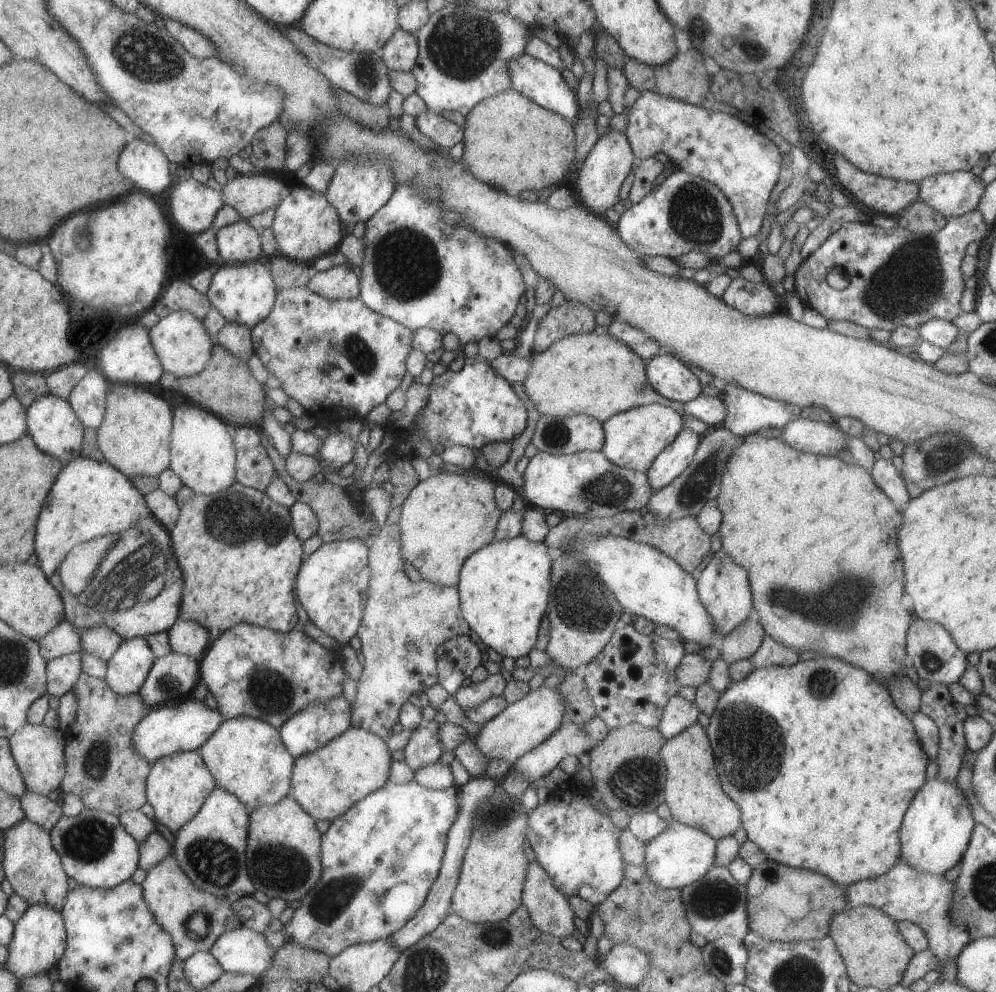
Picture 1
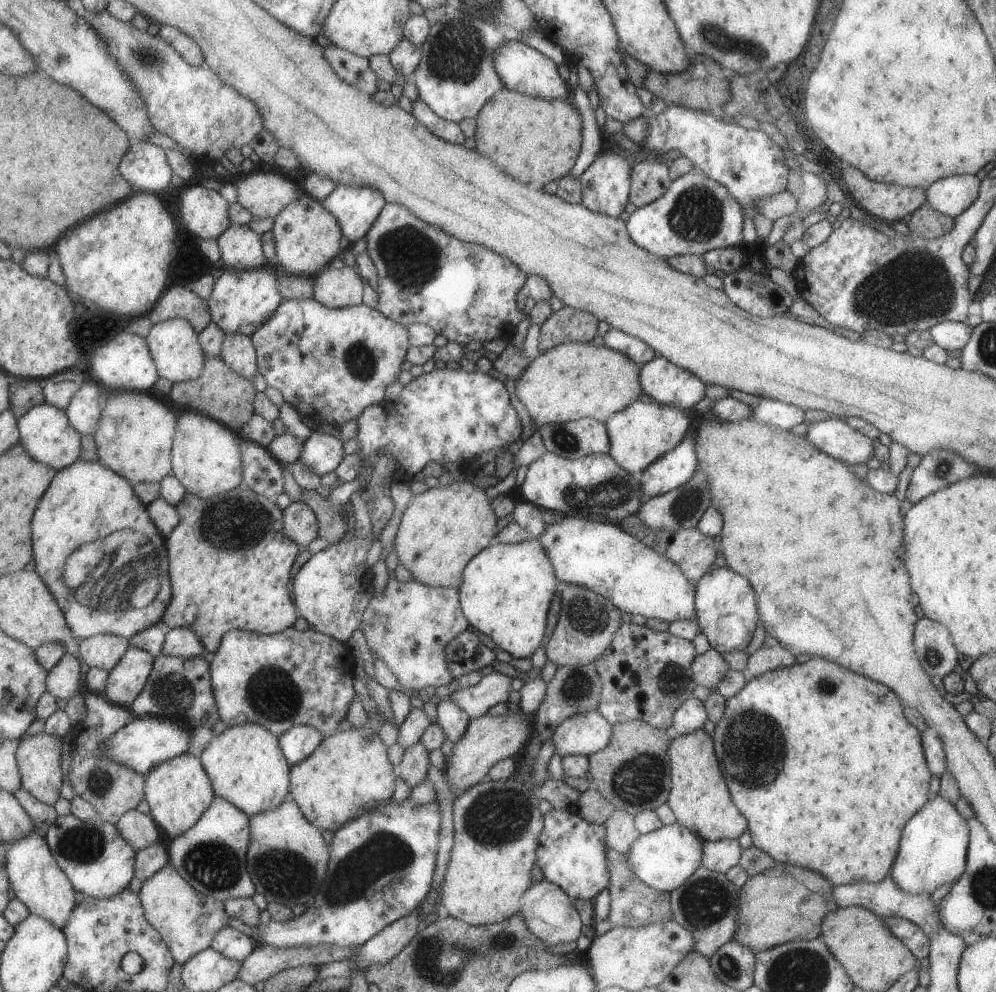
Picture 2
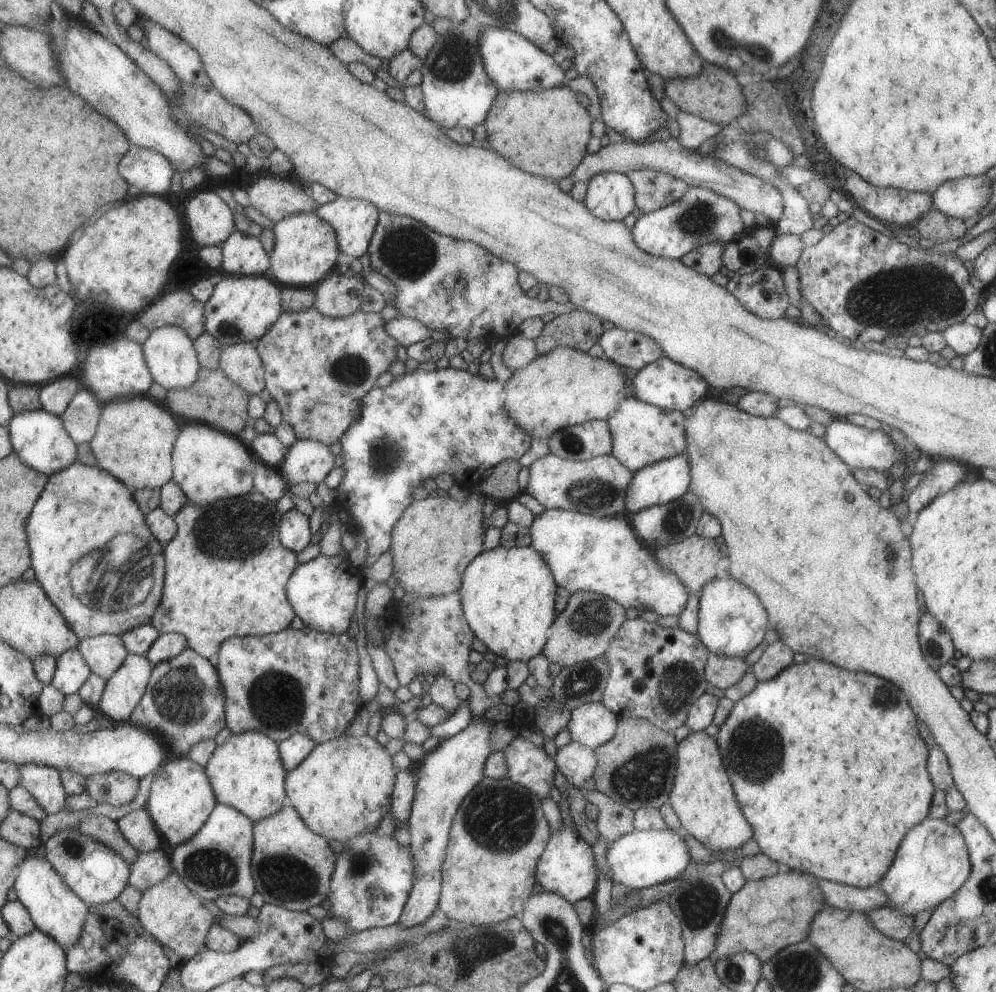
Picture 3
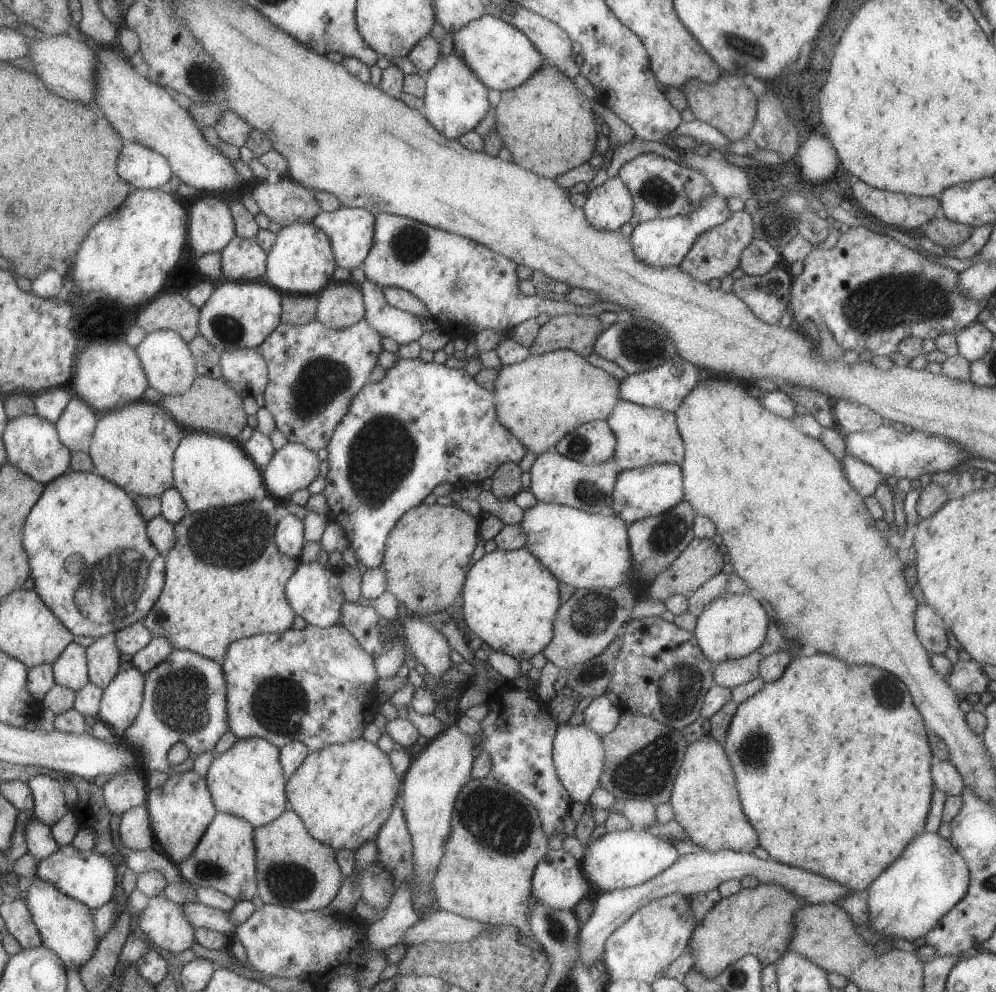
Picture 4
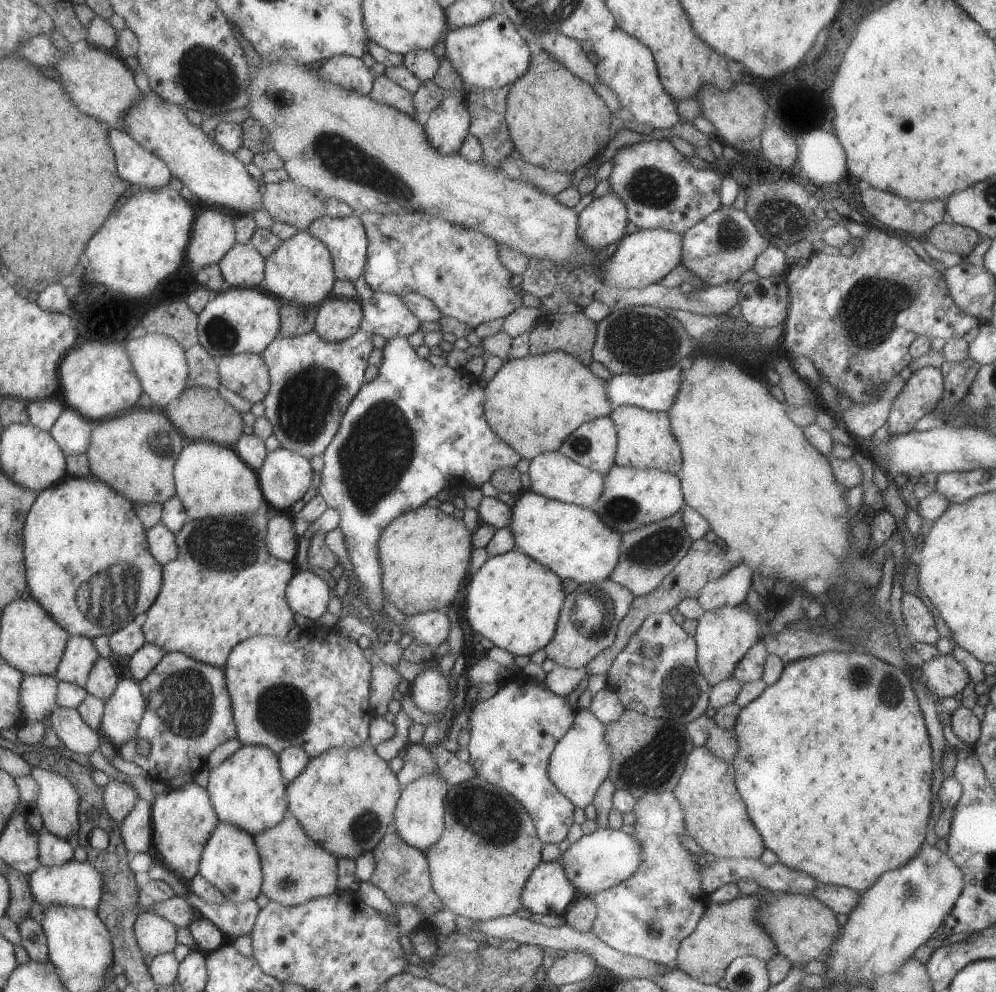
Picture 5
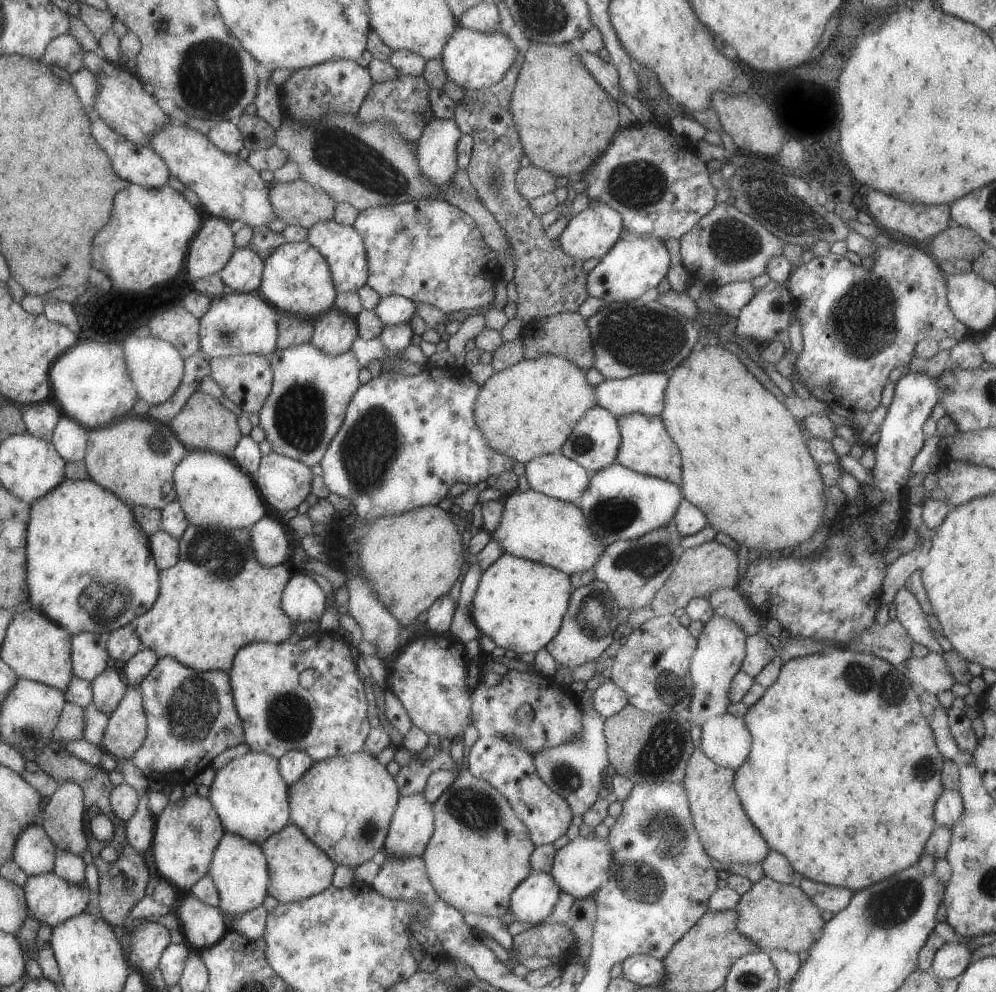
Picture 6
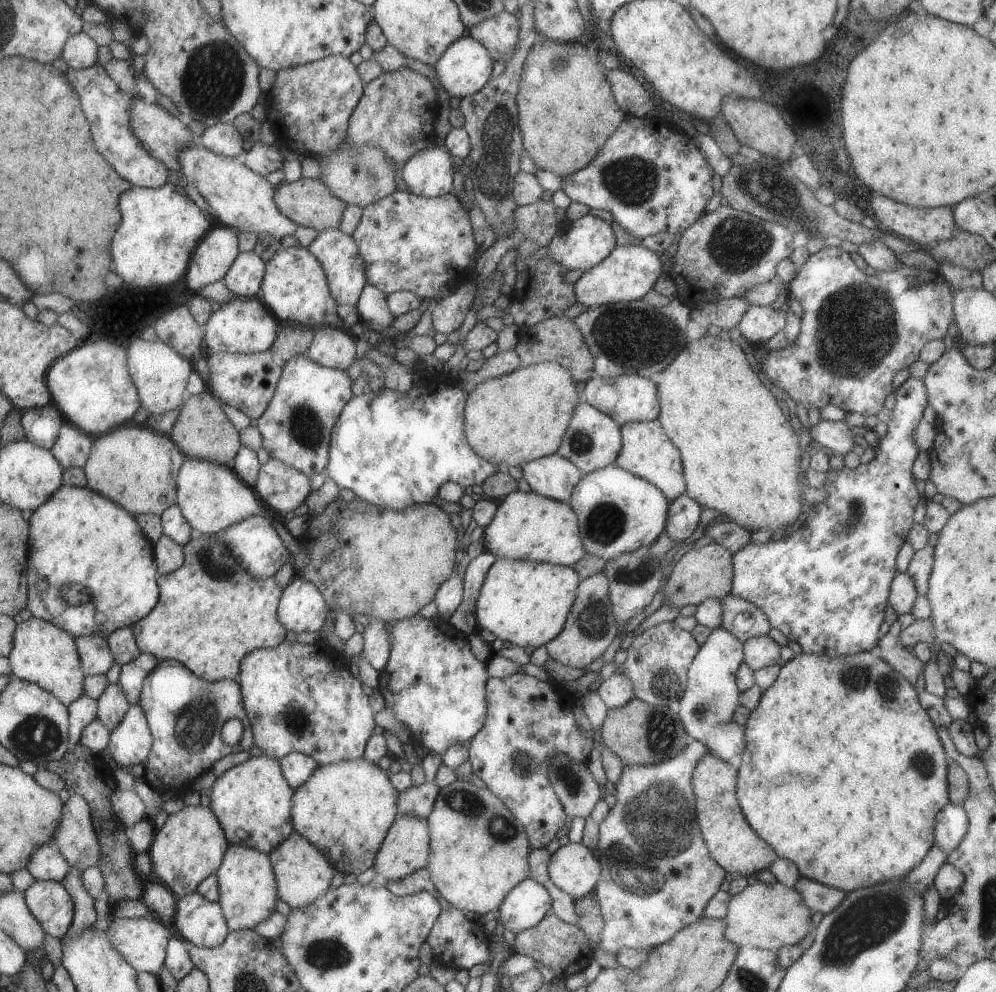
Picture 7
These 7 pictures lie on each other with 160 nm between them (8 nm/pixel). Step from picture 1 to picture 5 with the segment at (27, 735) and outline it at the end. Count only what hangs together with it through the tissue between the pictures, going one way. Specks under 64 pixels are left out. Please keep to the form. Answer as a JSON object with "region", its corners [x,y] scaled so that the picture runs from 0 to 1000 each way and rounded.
{"region":[[[30,774],[30,781],[39,793],[36,811],[43,837],[65,846],[75,843],[79,835],[77,795],[68,784],[39,774]]]}

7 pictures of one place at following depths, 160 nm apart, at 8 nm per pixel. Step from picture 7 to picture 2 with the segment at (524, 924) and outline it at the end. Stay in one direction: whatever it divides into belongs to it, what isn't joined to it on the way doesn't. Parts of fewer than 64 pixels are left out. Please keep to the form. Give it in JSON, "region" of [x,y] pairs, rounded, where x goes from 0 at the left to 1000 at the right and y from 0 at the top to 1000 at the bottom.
{"region":[[[576,814],[554,815],[545,822],[545,831],[536,860],[546,886],[565,897],[573,908],[595,908],[598,901],[610,895],[611,891],[607,836],[603,832],[587,829]]]}

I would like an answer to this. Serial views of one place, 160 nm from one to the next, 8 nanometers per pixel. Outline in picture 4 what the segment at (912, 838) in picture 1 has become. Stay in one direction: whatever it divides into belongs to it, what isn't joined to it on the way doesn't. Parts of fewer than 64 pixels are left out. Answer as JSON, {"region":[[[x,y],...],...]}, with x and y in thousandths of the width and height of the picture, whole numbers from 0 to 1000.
{"region":[[[939,840],[920,843],[907,859],[869,895],[867,902],[871,915],[871,935],[883,942],[884,948],[907,946],[914,950],[927,946],[943,926],[967,905],[973,893],[974,881],[969,868],[961,861],[952,846]]]}

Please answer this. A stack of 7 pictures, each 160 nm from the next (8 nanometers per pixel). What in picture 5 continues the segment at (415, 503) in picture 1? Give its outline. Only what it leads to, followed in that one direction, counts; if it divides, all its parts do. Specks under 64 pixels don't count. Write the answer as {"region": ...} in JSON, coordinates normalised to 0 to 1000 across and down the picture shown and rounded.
{"region":[[[428,508],[396,522],[382,536],[378,553],[383,574],[385,599],[407,622],[441,614],[448,616],[459,597],[464,596],[470,580],[472,557],[475,554],[473,538],[467,533],[465,525]]]}

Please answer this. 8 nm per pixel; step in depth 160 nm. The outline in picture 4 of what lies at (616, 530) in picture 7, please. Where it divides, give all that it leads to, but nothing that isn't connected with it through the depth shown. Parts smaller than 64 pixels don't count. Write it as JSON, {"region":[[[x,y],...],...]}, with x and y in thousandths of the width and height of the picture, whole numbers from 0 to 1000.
{"region":[[[664,467],[622,475],[615,489],[612,513],[615,519],[633,529],[645,522],[666,518],[686,504],[683,470]]]}

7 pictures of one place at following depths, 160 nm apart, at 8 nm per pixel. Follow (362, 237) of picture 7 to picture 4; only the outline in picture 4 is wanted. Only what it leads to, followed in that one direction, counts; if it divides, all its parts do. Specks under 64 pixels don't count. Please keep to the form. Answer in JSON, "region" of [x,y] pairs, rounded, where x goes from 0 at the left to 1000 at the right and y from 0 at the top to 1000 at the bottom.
{"region":[[[377,215],[373,239],[373,247],[362,266],[366,280],[383,290],[397,289],[413,294],[415,298],[426,304],[433,321],[453,343],[464,341],[471,344],[485,332],[500,333],[503,336],[507,332],[515,333],[521,326],[529,322],[536,322],[543,315],[552,320],[564,317],[599,319],[603,313],[611,310],[609,303],[578,309],[571,303],[552,303],[541,300],[538,296],[525,297],[519,291],[520,278],[516,264],[501,258],[497,253],[472,240],[451,236],[445,232],[437,232],[437,230],[431,230],[431,228],[411,222],[411,220]]]}

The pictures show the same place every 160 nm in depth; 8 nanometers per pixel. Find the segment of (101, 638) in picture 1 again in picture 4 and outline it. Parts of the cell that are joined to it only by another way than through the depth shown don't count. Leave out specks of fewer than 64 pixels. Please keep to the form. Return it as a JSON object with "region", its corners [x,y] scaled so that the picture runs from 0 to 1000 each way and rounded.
{"region":[[[112,641],[95,644],[86,653],[88,688],[103,696],[118,678],[119,659]]]}

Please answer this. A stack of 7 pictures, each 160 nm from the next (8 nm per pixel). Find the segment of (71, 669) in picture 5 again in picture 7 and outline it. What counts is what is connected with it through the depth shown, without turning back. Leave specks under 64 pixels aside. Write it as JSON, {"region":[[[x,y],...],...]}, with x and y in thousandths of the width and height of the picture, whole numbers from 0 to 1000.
{"region":[[[75,642],[74,648],[84,681],[105,679],[113,671],[113,660],[103,643]]]}

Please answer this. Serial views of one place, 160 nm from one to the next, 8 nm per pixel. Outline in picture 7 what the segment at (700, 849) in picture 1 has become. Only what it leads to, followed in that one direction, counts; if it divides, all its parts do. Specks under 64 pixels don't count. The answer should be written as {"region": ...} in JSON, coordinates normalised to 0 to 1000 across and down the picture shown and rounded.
{"region":[[[570,850],[562,853],[551,864],[549,881],[553,889],[580,906],[595,898],[602,882],[602,871],[588,853],[583,850]]]}

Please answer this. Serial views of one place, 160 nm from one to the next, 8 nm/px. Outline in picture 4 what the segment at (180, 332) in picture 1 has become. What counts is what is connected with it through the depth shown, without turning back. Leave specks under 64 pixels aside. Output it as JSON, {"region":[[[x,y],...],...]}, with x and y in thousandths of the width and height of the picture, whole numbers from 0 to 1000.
{"region":[[[162,332],[147,336],[135,352],[150,389],[160,397],[181,398],[192,391],[198,378],[195,363],[188,346],[176,334]]]}

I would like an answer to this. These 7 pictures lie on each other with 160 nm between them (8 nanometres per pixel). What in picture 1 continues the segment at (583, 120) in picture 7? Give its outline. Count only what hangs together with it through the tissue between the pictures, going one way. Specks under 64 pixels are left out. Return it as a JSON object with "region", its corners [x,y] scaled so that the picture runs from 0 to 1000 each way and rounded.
{"region":[[[514,89],[482,101],[466,118],[463,163],[480,182],[499,188],[509,196],[521,196],[525,192],[544,192],[557,183],[564,185],[574,173],[577,165],[574,125],[562,115],[537,105],[532,99],[517,93]]]}

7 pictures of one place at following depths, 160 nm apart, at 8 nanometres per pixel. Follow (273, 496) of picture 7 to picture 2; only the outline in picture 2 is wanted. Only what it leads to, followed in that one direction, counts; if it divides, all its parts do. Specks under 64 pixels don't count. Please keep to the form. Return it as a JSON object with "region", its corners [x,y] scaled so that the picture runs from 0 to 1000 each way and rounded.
{"region":[[[315,434],[304,445],[299,464],[310,476],[322,481],[335,476],[345,460],[343,447],[338,442]]]}

